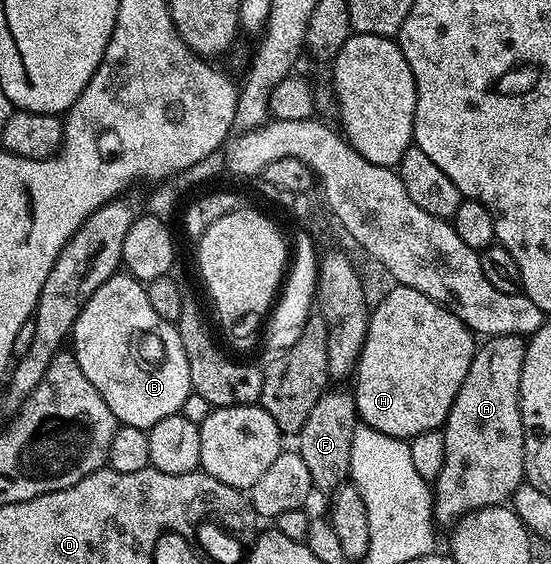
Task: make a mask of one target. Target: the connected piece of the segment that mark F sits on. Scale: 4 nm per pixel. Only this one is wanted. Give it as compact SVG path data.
M327 390L316 402L307 421L303 424L295 443L298 454L306 461L311 471L312 484L316 491L336 491L349 475L351 441L359 424L356 397L352 391Z

